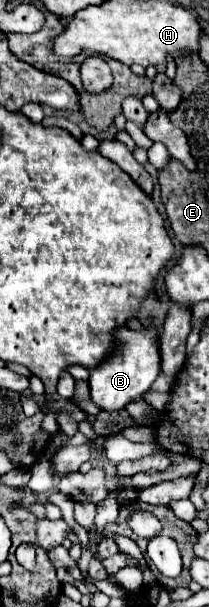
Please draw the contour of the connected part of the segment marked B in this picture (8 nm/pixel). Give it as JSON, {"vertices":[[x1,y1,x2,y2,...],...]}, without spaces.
{"vertices":[[121,329,117,331,119,347,117,351,107,359,107,363,91,369,89,377,89,389,91,389,91,399,93,403,109,413,109,415,119,415,127,403,141,399,151,383,159,375,159,347,157,347,157,329,143,329,143,331,133,331,133,329]]}

